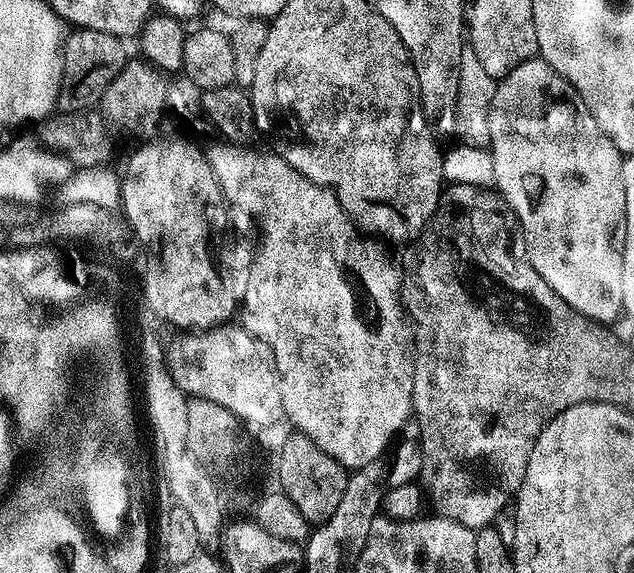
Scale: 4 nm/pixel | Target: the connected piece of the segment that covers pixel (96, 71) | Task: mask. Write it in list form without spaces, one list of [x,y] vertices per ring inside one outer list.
[[[73,29],[66,34],[61,48],[61,88],[57,94],[57,107],[62,112],[83,112],[96,108],[107,93],[107,85],[119,77],[127,56],[120,38],[95,29]]]

